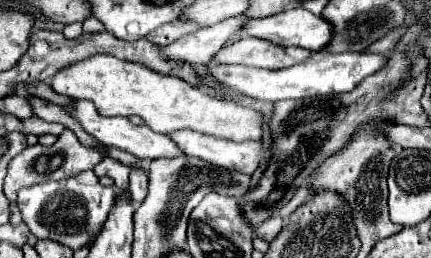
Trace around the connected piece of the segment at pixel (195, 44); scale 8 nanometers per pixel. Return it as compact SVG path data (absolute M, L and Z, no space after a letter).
M236 16L222 24L214 24L210 28L202 28L198 32L186 34L184 38L164 46L162 54L166 60L180 62L180 64L192 64L192 66L204 64L214 56L218 48L222 48L238 32L238 24L242 24L242 20L248 18Z

